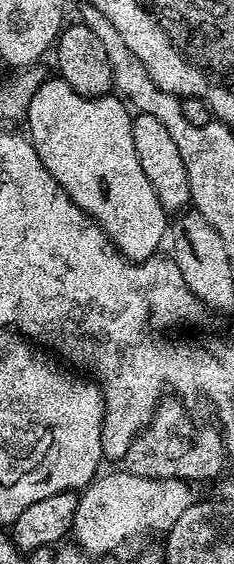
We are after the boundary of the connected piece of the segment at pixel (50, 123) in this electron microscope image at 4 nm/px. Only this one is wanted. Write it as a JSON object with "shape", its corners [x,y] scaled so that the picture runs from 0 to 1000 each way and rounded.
{"shape":[[[205,135],[154,158],[120,186],[111,238],[137,246],[162,284],[179,284],[197,305],[248,319],[303,358],[333,362],[359,379],[380,379],[415,394],[462,427],[551,465],[620,465],[679,445],[667,441],[684,427],[697,422],[705,427],[726,408],[726,379],[692,369],[692,362],[675,362],[675,348],[658,348],[641,319],[624,319],[624,305],[607,305],[607,291],[590,291],[590,270],[573,270],[568,204],[547,202],[543,193],[551,190],[509,172],[372,174],[316,163],[274,138]]]}

